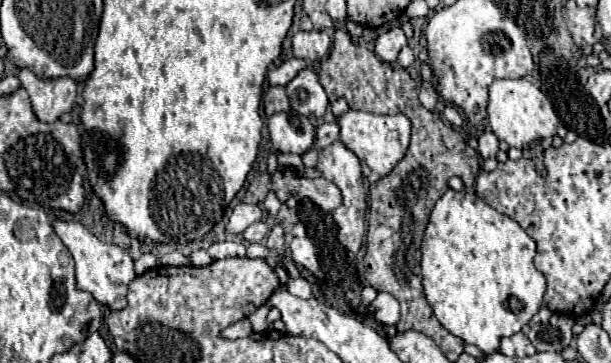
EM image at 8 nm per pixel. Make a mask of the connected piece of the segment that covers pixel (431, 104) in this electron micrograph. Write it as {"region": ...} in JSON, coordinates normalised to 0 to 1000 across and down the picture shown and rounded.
{"region":[[[692,223],[689,251],[686,251],[686,273],[689,273],[689,284],[692,284],[696,300],[712,306],[712,284],[718,273],[718,256],[712,245],[712,223]]]}

